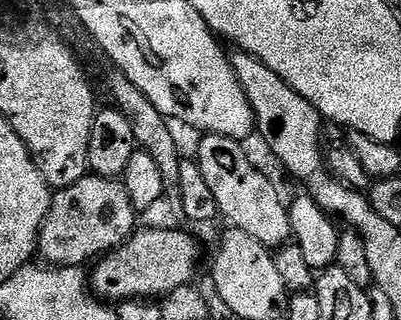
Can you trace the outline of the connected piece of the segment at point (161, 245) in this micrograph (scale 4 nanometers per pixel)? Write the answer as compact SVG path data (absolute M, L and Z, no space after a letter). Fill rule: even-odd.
M140 227L123 245L101 256L95 262L96 270L91 270L90 285L95 296L108 303L164 299L176 288L183 285L191 286L197 280L196 264L199 261L200 245L188 231L152 230Z

